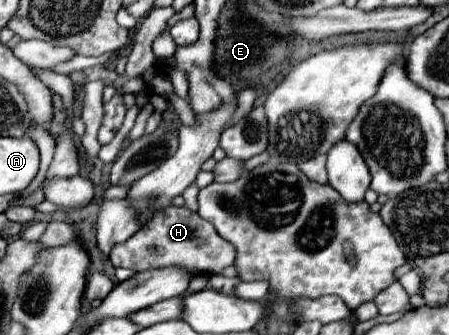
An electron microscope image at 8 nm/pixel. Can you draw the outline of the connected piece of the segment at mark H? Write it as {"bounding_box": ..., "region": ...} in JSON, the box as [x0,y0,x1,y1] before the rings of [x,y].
{"bounding_box":[109,207,235,273],"region":[[[167,207],[159,211],[151,223],[131,235],[125,243],[113,247],[109,255],[113,267],[125,267],[133,271],[147,271],[149,267],[183,267],[193,273],[221,273],[235,261],[235,247],[223,241],[215,227],[189,211],[187,207]]]}

